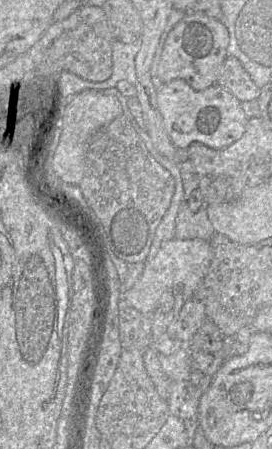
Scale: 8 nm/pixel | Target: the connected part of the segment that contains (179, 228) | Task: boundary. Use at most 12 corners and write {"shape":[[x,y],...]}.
{"shape":[[181,203],[175,238],[210,240],[215,233],[206,209]]}

